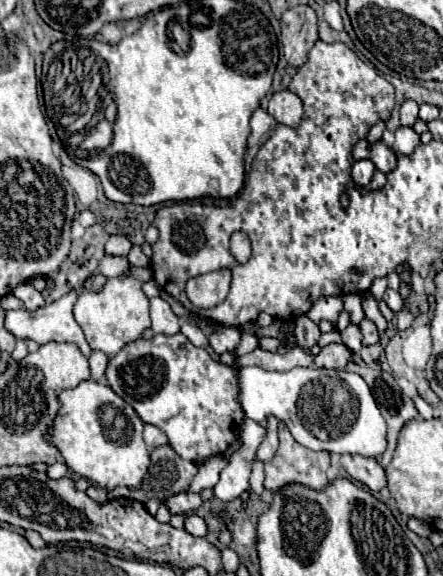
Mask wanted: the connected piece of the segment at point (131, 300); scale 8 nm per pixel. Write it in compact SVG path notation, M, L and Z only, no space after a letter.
M131 268L131 276L127 278L111 278L99 292L85 288L75 306L73 316L77 324L83 328L85 338L93 350L101 350L107 356L115 356L125 344L141 338L141 332L151 326L149 320L149 298L143 292L143 282L151 280L151 268Z

